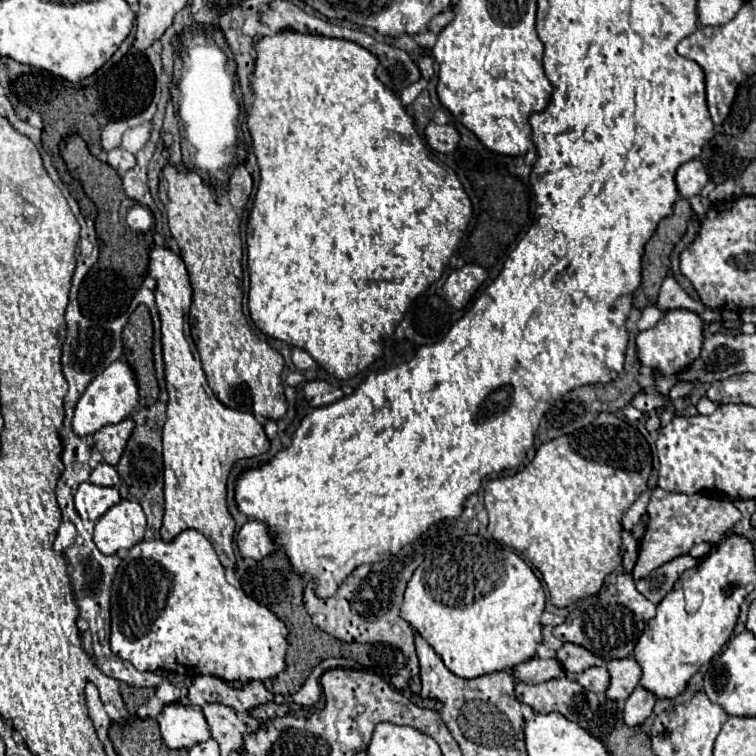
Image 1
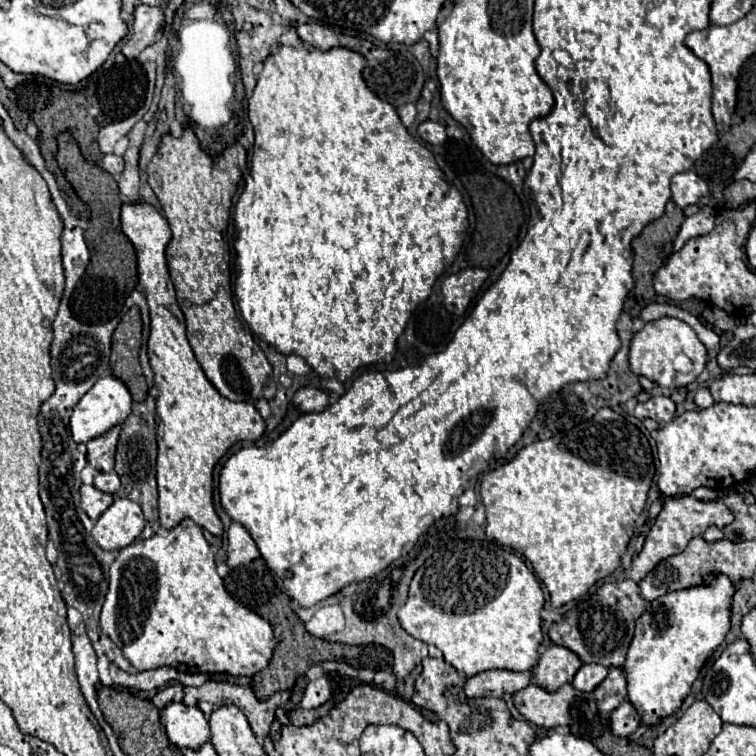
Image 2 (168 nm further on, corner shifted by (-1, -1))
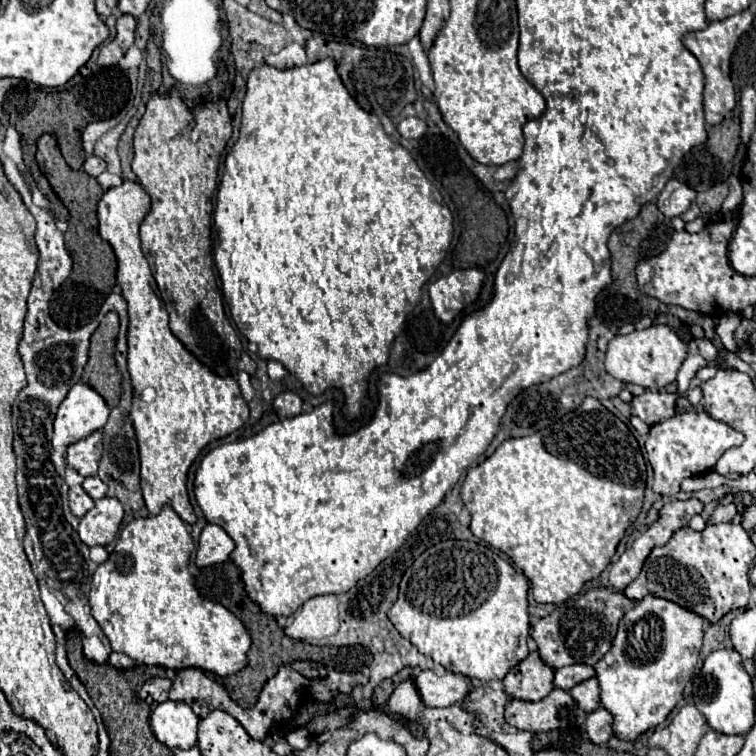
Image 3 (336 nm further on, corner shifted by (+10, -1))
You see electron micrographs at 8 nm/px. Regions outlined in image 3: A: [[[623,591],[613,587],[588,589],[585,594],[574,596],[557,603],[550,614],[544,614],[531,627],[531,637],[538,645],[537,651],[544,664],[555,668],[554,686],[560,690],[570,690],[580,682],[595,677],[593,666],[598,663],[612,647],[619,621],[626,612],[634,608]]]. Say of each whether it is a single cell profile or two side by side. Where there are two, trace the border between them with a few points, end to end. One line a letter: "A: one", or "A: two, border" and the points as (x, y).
A: two, border (592, 667), (579, 662), (555, 669)

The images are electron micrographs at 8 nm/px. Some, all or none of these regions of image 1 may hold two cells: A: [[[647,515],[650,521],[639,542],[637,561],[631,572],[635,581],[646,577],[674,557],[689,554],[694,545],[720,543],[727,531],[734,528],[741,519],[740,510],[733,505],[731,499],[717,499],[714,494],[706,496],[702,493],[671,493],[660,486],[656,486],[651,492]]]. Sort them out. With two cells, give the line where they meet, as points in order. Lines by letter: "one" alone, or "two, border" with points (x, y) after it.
A: one

